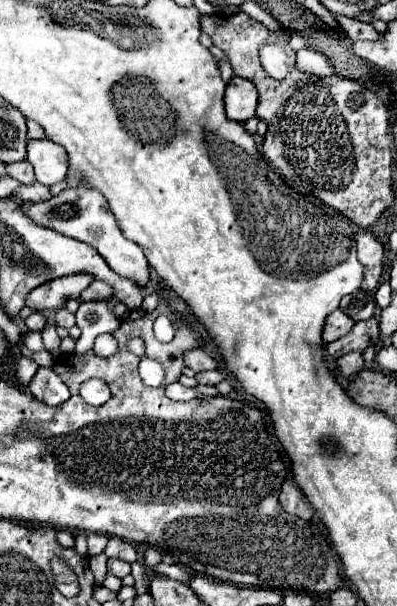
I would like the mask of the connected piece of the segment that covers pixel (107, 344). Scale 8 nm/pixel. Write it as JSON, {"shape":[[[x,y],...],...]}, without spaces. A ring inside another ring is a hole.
{"shape":[[[111,333],[100,334],[94,342],[93,351],[101,357],[109,357],[116,353],[118,342]]]}

